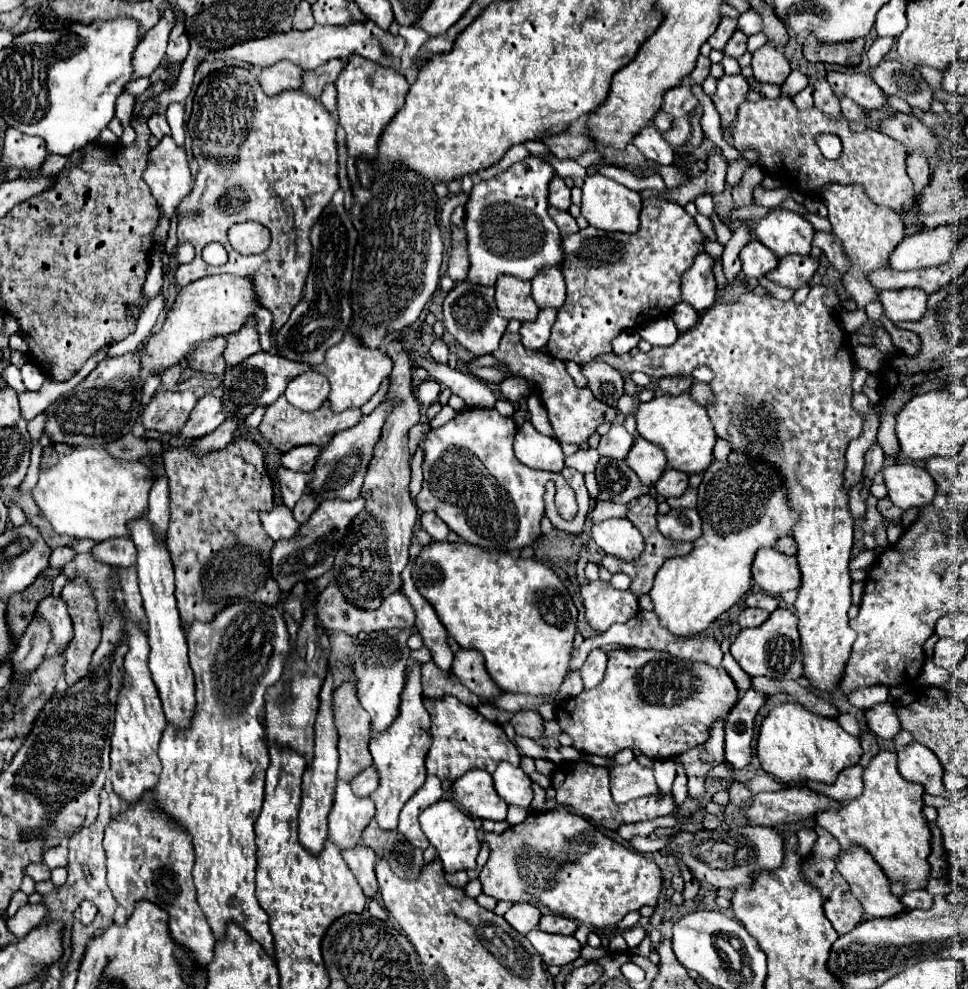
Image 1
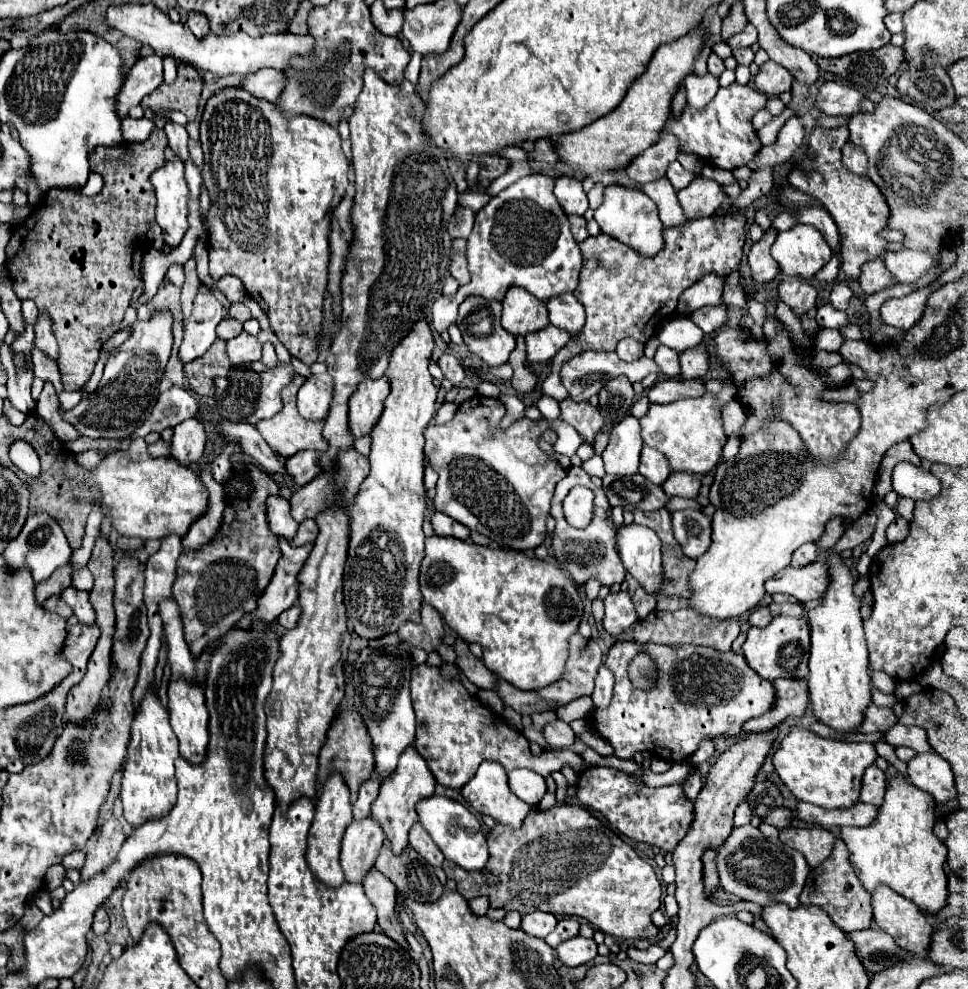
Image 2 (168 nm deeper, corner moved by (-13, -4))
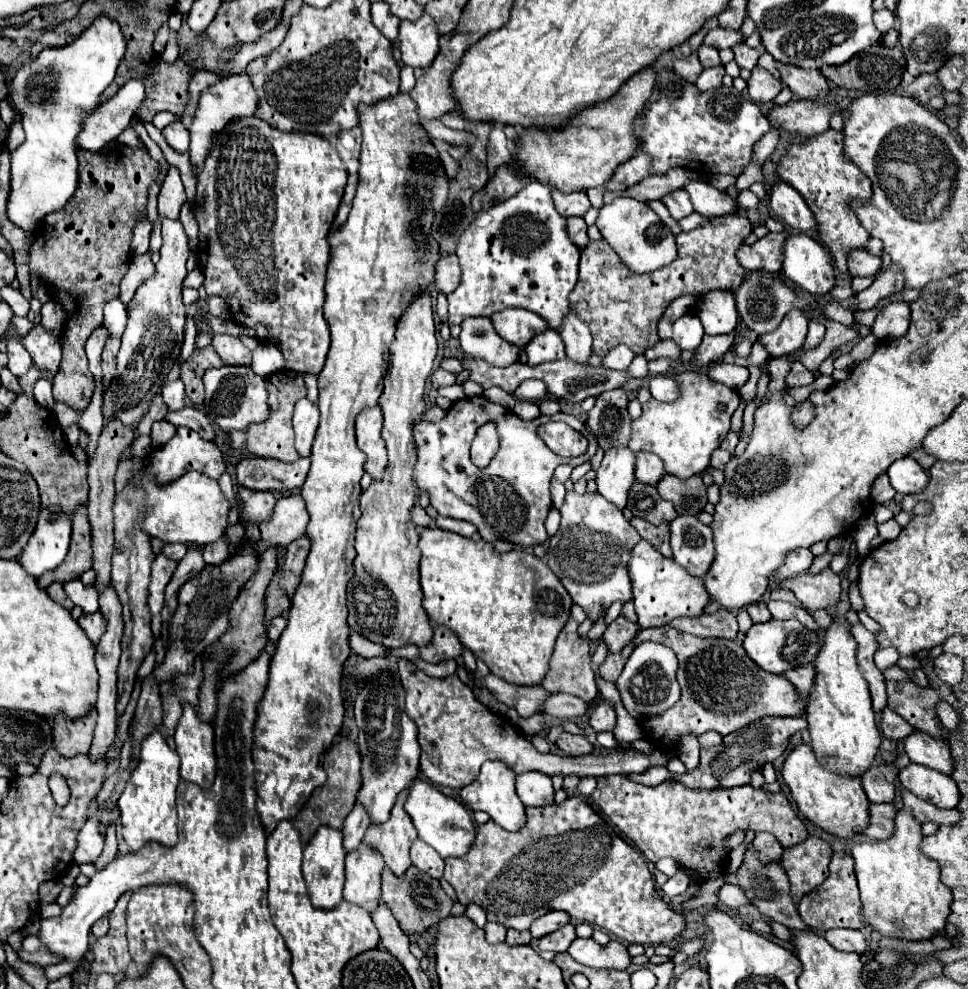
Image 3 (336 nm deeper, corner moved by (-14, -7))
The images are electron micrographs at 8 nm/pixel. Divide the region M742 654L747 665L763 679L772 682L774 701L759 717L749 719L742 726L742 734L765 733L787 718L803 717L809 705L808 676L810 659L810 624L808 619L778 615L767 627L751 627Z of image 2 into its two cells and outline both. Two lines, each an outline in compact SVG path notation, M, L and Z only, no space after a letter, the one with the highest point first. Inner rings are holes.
M778 615L767 627L751 627L742 654L747 665L768 681L775 679L808 680L810 659L810 624L808 619Z
M775 679L772 682L774 701L759 717L742 726L742 734L765 733L787 718L803 717L809 705L808 680Z

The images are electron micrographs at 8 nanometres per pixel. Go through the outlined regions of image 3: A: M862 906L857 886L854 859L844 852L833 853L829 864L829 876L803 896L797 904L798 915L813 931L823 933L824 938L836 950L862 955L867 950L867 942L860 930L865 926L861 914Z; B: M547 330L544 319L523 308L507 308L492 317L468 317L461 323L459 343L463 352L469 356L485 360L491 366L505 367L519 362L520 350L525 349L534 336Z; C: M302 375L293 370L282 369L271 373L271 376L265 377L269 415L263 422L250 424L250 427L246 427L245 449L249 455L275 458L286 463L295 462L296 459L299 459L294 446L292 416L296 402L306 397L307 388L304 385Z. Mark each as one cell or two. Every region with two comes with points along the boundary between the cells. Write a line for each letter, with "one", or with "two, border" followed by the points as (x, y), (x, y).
A: two, border (859, 929), (833, 927), (822, 932)
B: two, border (491, 317), (491, 323), (495, 331), (504, 339), (521, 348)
C: one

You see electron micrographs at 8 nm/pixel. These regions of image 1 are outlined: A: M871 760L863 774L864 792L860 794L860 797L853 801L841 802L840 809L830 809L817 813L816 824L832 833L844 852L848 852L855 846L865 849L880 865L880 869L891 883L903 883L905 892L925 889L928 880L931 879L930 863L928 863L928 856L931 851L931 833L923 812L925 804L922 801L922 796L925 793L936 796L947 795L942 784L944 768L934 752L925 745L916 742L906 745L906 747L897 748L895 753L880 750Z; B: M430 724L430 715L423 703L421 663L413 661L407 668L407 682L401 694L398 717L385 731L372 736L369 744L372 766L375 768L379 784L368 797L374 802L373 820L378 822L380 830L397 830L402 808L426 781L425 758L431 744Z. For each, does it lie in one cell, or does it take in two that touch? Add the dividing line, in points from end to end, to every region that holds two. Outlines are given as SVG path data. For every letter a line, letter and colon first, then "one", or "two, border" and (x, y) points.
A: two, border (896, 752), (896, 765), (899, 774), (911, 782), (918, 782), (925, 792)
B: one

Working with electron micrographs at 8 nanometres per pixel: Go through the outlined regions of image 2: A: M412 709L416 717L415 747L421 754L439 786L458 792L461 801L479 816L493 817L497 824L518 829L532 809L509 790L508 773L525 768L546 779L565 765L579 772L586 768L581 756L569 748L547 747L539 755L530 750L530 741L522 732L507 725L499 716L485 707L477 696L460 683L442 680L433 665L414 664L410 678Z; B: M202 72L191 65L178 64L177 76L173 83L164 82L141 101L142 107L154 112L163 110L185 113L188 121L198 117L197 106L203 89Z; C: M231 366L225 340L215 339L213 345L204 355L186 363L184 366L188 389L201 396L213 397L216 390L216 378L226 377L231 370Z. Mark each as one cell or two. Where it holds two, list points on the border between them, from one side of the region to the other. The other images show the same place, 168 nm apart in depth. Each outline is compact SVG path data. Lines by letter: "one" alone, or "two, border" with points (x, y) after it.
A: two, border (507, 773), (495, 760), (485, 759), (458, 792)
B: one
C: one

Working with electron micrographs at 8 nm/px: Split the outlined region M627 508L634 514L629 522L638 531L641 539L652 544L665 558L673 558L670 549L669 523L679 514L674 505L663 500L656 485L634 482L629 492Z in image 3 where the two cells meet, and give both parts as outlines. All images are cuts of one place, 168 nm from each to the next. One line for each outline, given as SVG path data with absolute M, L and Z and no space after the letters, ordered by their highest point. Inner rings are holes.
M634 482L629 492L627 508L631 510L634 517L642 518L652 525L670 523L679 514L674 510L674 505L663 500L658 494L656 485Z
M634 517L630 521L630 525L638 531L641 539L646 540L646 543L652 544L660 554L665 558L673 558L672 549L670 549L670 530L669 523L660 525L652 525L642 518Z

